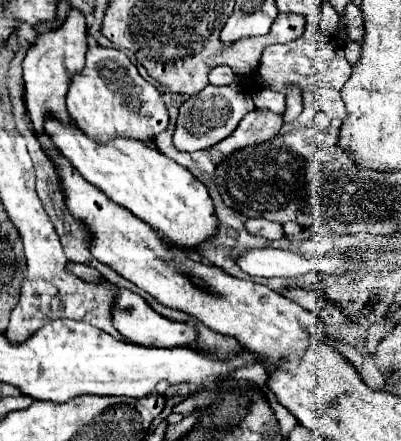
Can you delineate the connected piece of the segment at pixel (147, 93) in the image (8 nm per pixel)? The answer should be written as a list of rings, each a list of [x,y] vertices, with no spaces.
[[[95,46],[87,50],[85,68],[71,80],[67,108],[73,122],[97,144],[107,144],[113,138],[153,142],[169,124],[169,112],[157,86],[143,80],[133,60],[117,48]]]

